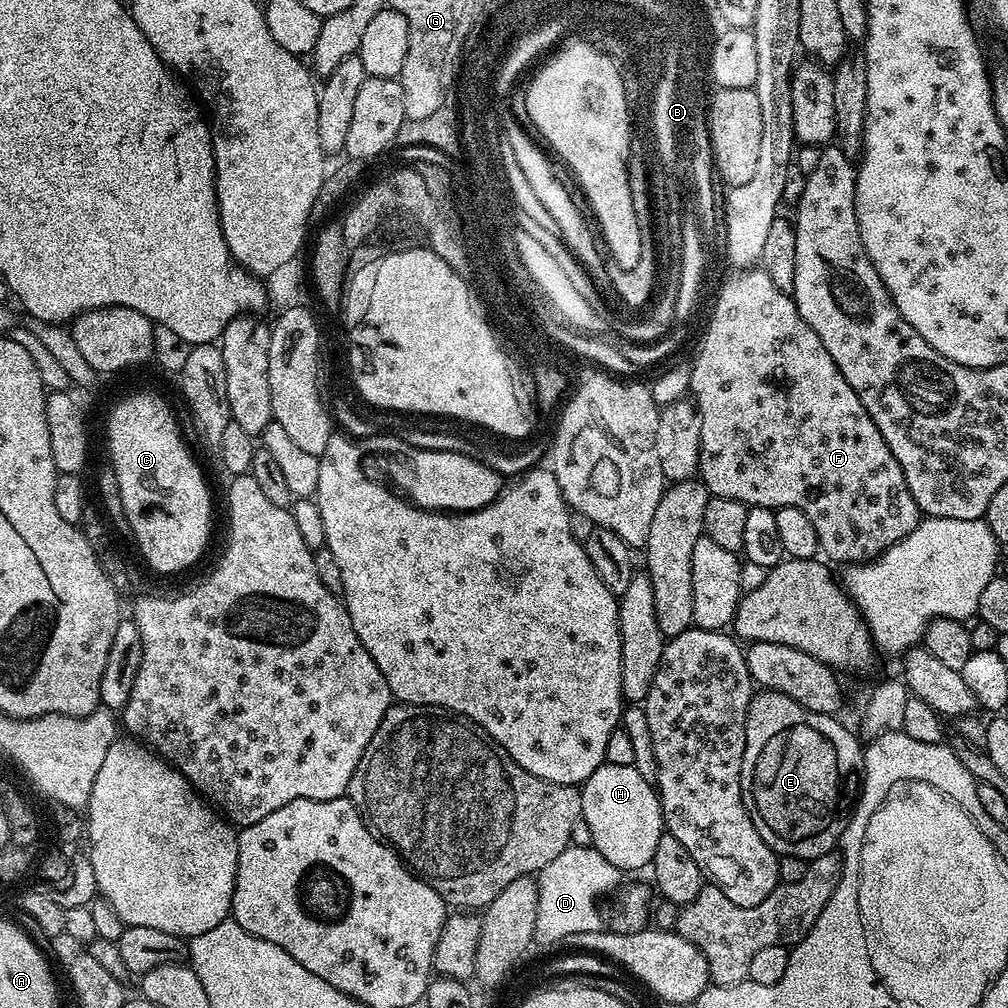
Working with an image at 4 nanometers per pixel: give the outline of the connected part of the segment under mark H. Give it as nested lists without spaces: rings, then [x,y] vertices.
[[[605,762],[584,780],[580,797],[582,824],[592,835],[591,847],[600,851],[602,858],[606,858],[610,866],[620,869],[621,873],[647,869],[654,858],[658,838],[666,832],[664,811],[660,808],[660,798],[654,785],[638,774],[633,764],[614,766]]]

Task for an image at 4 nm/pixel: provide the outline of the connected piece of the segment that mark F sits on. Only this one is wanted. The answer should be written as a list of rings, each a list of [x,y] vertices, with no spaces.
[[[740,270],[735,273],[720,288],[720,297],[712,308],[712,317],[708,320],[708,329],[704,332],[704,341],[696,352],[696,360],[691,361],[692,383],[690,389],[691,399],[700,414],[700,471],[699,479],[703,480],[712,496],[722,498],[734,498],[738,502],[754,508],[778,509],[786,506],[794,506],[810,518],[814,525],[814,531],[818,533],[820,552],[840,552],[840,560],[844,566],[851,566],[861,562],[875,560],[881,552],[885,552],[890,546],[897,544],[906,534],[910,534],[919,526],[922,513],[918,502],[914,502],[914,494],[906,486],[906,478],[902,474],[902,466],[898,466],[898,458],[890,454],[890,446],[886,446],[886,438],[874,426],[874,418],[866,414],[866,406],[862,406],[862,398],[854,394],[850,382],[842,378],[842,370],[830,358],[826,346],[810,330],[810,326],[798,314],[796,302],[789,293],[778,290],[774,282],[762,270]]]

